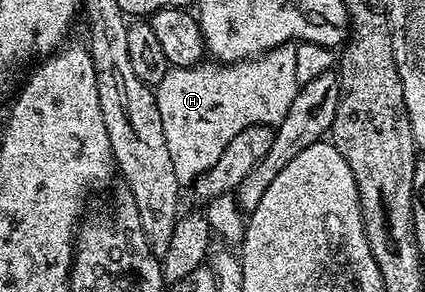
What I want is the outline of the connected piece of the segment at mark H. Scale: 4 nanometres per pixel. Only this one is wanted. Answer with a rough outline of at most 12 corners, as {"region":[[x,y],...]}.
{"region":[[295,43],[155,85],[179,185],[299,90]]}

